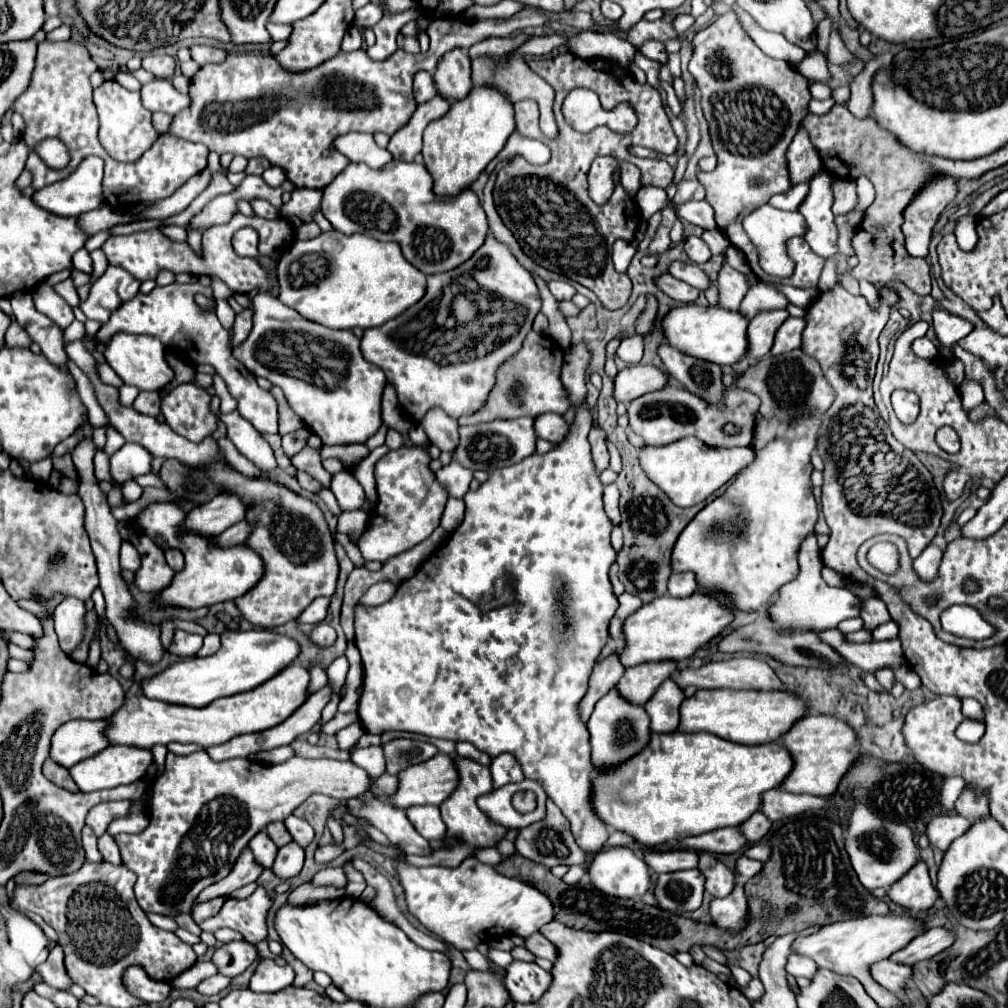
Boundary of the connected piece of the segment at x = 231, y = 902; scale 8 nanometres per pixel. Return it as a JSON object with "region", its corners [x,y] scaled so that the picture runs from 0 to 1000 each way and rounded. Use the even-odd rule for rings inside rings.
{"region":[[[257,880],[245,892],[225,892],[219,904],[213,910],[203,912],[197,920],[207,926],[213,926],[219,920],[227,920],[237,924],[245,934],[257,936],[265,930],[265,908],[269,900],[271,890],[261,880]]]}

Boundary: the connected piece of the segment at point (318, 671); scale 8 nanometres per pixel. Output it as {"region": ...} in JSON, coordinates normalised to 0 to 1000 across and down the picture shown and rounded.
{"region":[[[309,662],[307,670],[309,670],[309,676],[307,676],[305,686],[307,686],[307,689],[309,689],[311,686],[322,682],[322,678],[324,678],[324,668],[322,668],[318,662]]]}

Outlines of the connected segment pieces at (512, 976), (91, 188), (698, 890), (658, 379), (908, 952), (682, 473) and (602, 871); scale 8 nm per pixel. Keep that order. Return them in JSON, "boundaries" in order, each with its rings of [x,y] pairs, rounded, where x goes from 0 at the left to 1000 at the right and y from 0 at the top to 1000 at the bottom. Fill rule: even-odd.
{"boundaries":[[[[509,953],[503,959],[501,975],[513,995],[525,995],[535,991],[547,979],[547,963],[541,963],[533,955]]],[[[84,156],[78,166],[64,176],[63,180],[51,182],[39,189],[33,191],[33,201],[53,213],[61,213],[61,215],[76,215],[84,209],[92,209],[102,205],[102,197],[98,197],[100,193],[100,178],[102,178],[102,158],[100,156]]],[[[693,862],[660,866],[654,868],[652,872],[650,890],[656,902],[676,908],[678,904],[688,904],[695,898],[697,882],[699,882],[697,878],[699,878],[699,870]]],[[[626,362],[612,370],[608,394],[612,400],[626,400],[628,396],[636,394],[638,390],[652,388],[654,384],[662,382],[660,370],[648,362]]],[[[936,920],[920,922],[914,928],[910,928],[906,934],[902,934],[896,941],[888,943],[882,953],[894,955],[894,957],[908,957],[910,953],[922,951],[924,947],[939,941],[947,934],[947,926],[939,924]]],[[[680,434],[656,443],[640,441],[634,445],[636,465],[672,503],[686,503],[693,497],[699,497],[705,489],[709,489],[715,481],[739,465],[747,453],[749,449],[745,443],[701,443],[689,434]]],[[[606,840],[590,846],[584,868],[590,880],[610,890],[638,890],[646,880],[640,852],[624,840]]]]}

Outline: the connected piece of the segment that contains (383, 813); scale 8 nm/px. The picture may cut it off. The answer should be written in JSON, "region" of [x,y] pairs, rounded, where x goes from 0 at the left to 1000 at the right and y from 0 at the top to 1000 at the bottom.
{"region":[[[348,793],[346,803],[352,811],[360,811],[370,820],[380,824],[386,830],[386,834],[390,838],[398,840],[402,846],[428,848],[426,834],[422,834],[412,824],[412,820],[406,816],[400,803],[392,803],[392,801],[388,801],[388,797],[376,795],[376,793],[370,793],[364,797],[358,797],[356,793]]]}

